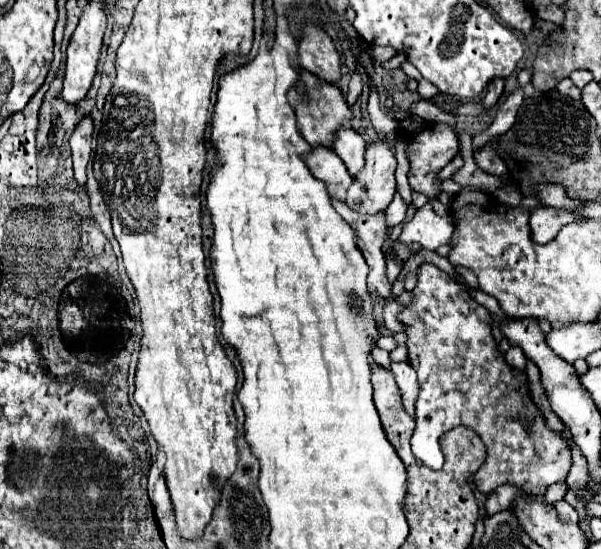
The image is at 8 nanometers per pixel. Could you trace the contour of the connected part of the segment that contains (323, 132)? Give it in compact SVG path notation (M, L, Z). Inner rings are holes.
M302 71L302 83L306 85L308 89L308 95L310 95L310 103L304 103L300 101L298 93L290 91L290 99L292 99L292 105L294 105L294 111L296 111L296 117L298 117L298 129L302 133L302 137L312 145L312 147L332 147L338 131L342 127L346 127L348 123L352 123L352 111L346 103L346 99L342 97L340 89L336 85L330 85L318 77L314 77L312 73L308 71Z

